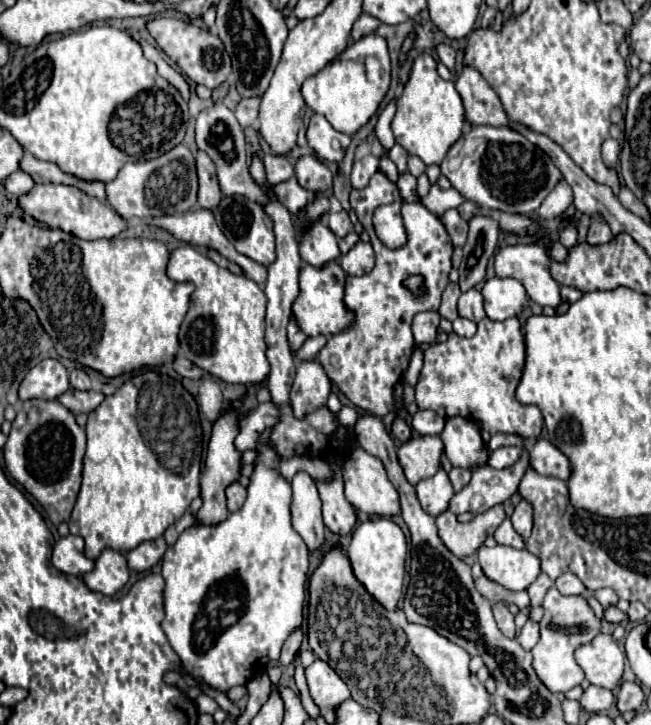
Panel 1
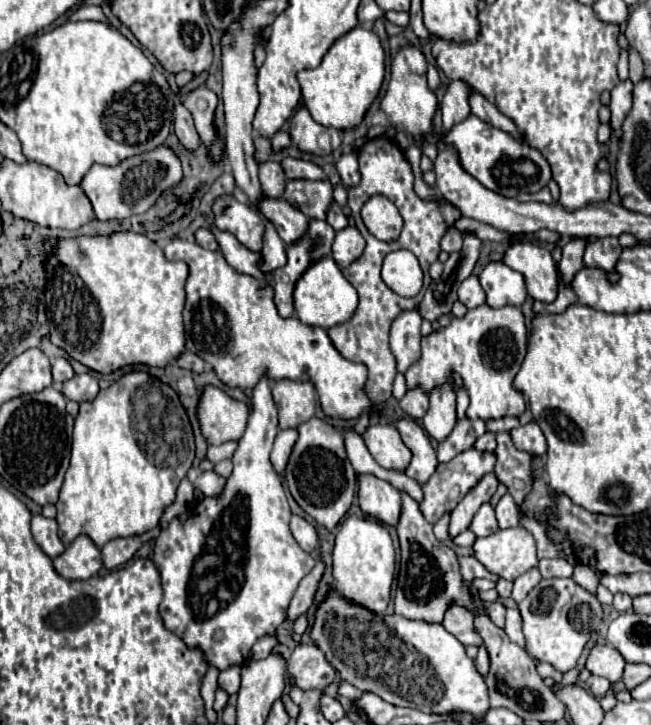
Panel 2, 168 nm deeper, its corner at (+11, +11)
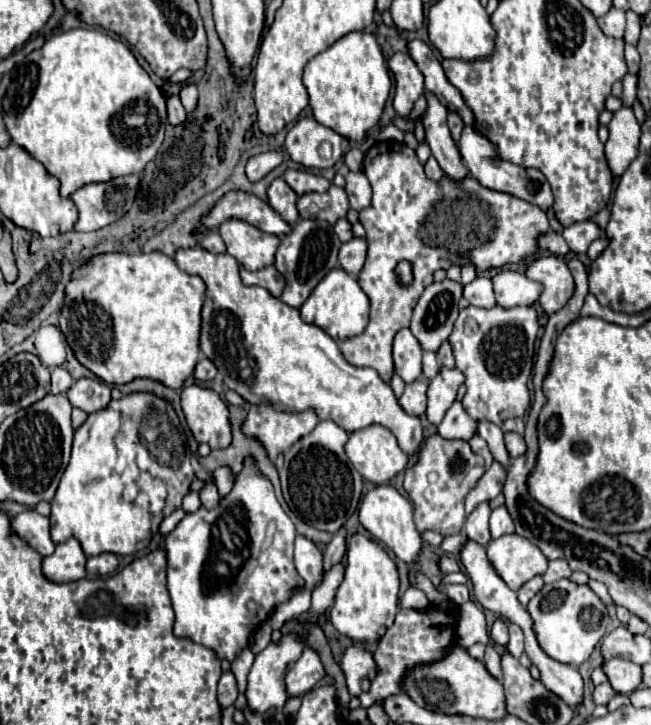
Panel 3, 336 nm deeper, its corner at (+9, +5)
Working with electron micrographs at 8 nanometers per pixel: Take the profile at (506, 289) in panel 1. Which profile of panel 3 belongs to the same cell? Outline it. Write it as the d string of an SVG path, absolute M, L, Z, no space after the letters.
M501 270L493 276L493 288L497 296L497 304L501 308L515 308L515 306L531 306L541 292L541 284L529 280L521 272Z

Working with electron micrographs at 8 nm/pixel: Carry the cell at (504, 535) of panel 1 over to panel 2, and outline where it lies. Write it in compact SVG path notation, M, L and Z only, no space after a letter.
M483 504L479 508L479 512L473 516L473 522L471 522L471 532L481 538L481 536L489 536L493 532L497 532L497 520L493 516L493 506L491 504Z

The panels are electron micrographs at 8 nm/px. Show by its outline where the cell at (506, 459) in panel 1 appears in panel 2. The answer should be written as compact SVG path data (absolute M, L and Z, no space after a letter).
M485 432L483 436L477 438L475 442L475 448L481 450L481 452L495 452L495 440L493 440L493 432Z

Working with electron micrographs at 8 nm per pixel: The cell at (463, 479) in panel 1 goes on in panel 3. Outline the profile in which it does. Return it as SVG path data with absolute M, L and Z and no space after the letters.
M455 402L447 410L447 414L445 414L445 418L443 418L443 422L439 424L437 430L439 430L441 438L469 442L475 436L475 426L477 426L477 422L467 416L467 412L463 410L461 402Z

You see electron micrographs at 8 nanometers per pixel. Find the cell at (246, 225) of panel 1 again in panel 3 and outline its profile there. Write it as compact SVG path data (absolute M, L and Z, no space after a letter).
M237 218L225 220L219 226L219 234L227 246L227 252L247 270L259 270L273 264L279 246L277 236L261 232L259 228Z

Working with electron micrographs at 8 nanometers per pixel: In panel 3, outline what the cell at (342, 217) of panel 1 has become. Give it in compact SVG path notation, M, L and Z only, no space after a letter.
M341 218L333 228L335 228L335 234L339 236L341 242L347 242L347 240L353 238L353 234L351 234L351 224L347 222L347 218Z

